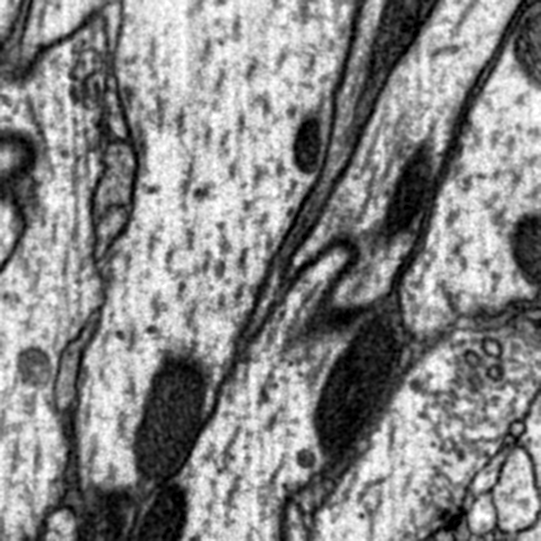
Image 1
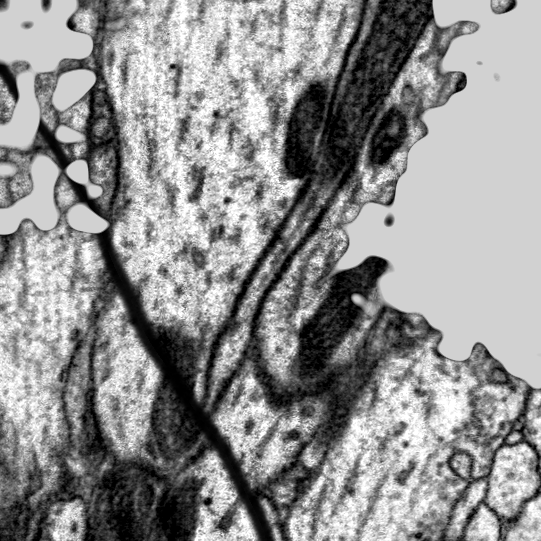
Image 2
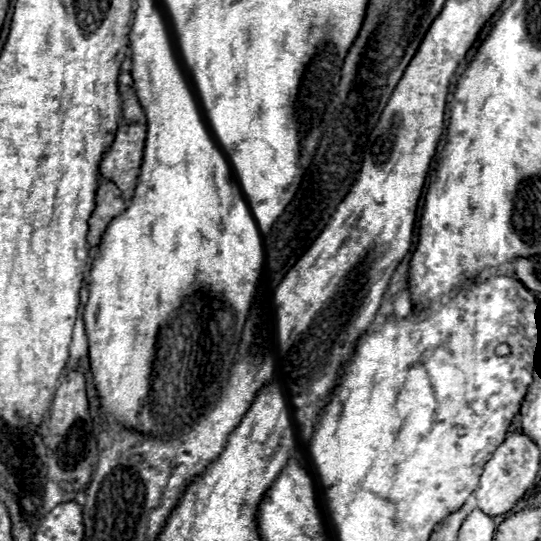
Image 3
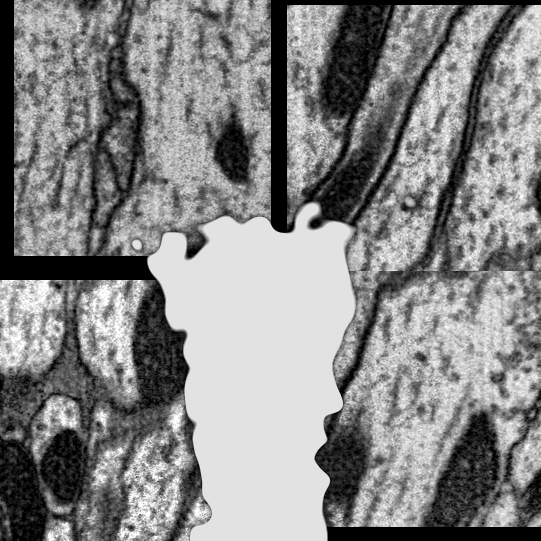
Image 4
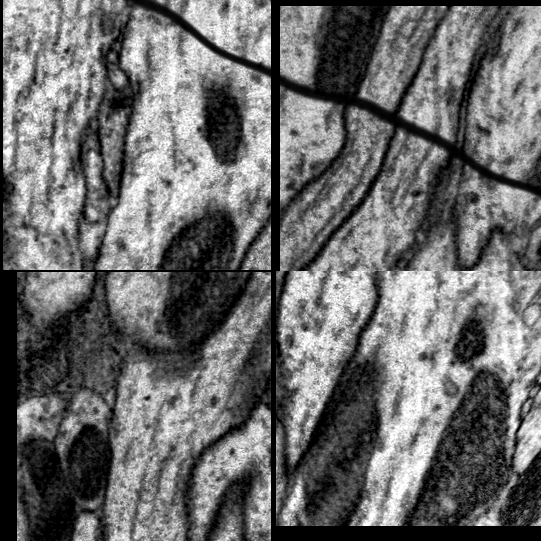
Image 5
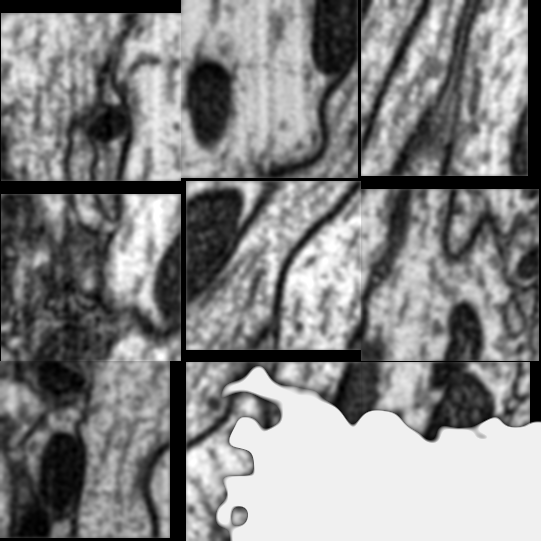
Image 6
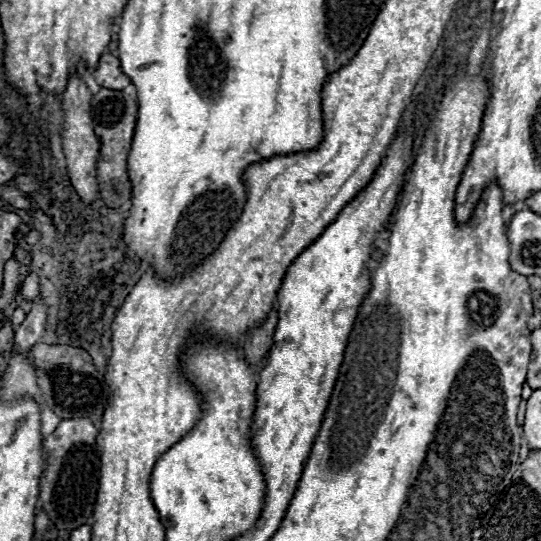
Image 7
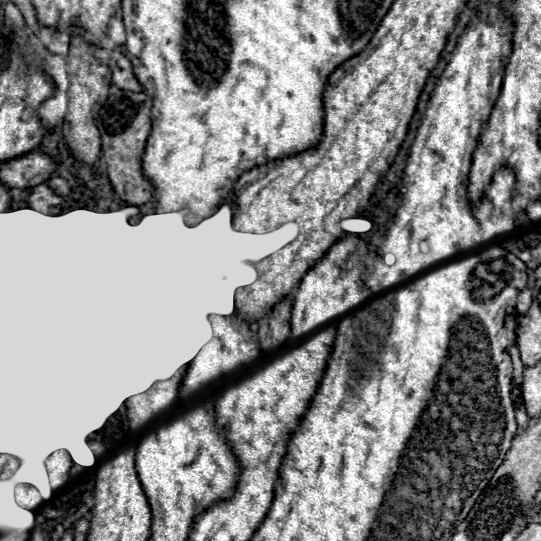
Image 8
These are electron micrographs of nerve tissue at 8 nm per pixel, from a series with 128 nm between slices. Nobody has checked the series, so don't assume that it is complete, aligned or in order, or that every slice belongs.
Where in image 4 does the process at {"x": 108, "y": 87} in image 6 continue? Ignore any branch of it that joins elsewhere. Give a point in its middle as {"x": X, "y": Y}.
{"x": 125, "y": 94}

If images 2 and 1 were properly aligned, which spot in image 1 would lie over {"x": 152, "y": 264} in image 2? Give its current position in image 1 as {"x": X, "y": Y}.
{"x": 172, "y": 254}

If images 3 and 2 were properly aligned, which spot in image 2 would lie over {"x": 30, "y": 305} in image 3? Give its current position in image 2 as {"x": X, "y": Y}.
{"x": 37, "y": 301}

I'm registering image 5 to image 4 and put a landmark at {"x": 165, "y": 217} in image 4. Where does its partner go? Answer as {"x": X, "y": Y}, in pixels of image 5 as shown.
{"x": 159, "y": 222}

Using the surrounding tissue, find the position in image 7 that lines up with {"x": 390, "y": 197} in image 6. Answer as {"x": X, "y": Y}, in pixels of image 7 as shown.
{"x": 393, "y": 189}

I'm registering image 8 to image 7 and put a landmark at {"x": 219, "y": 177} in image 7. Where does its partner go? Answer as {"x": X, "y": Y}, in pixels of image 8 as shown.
{"x": 225, "y": 188}

